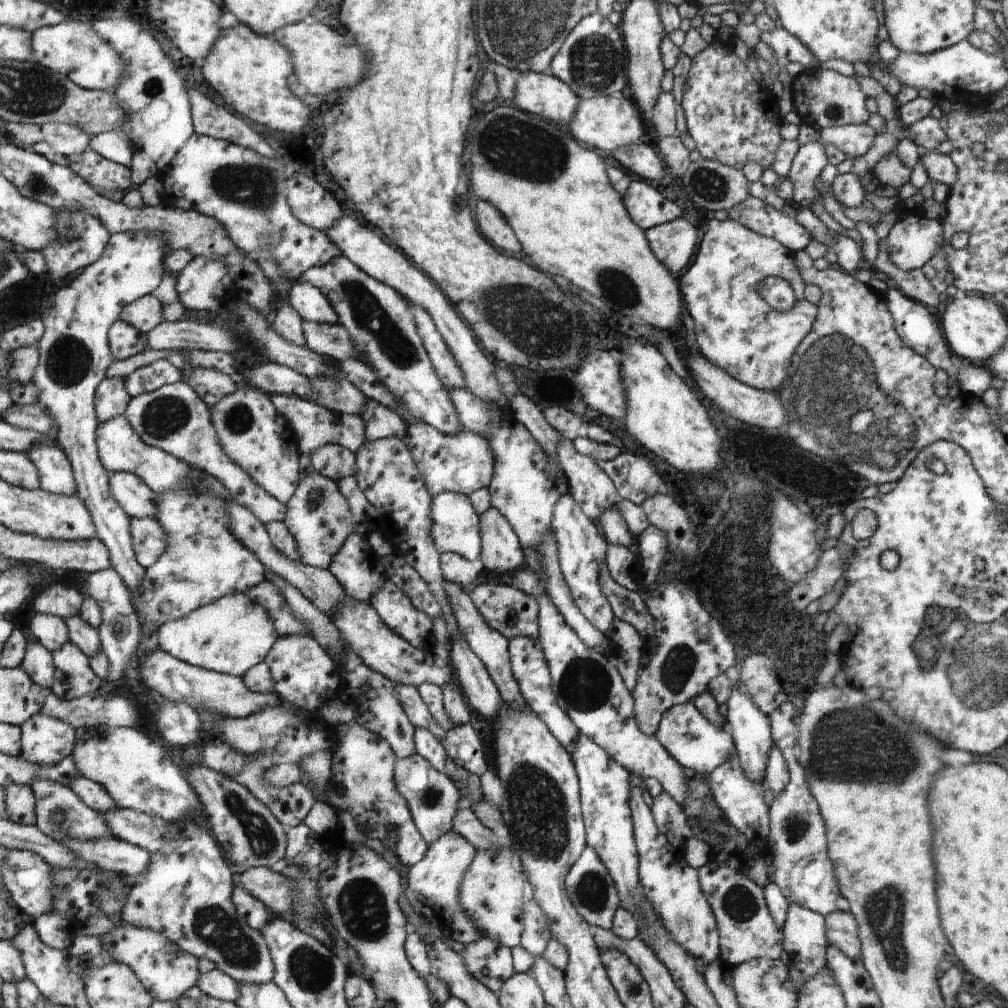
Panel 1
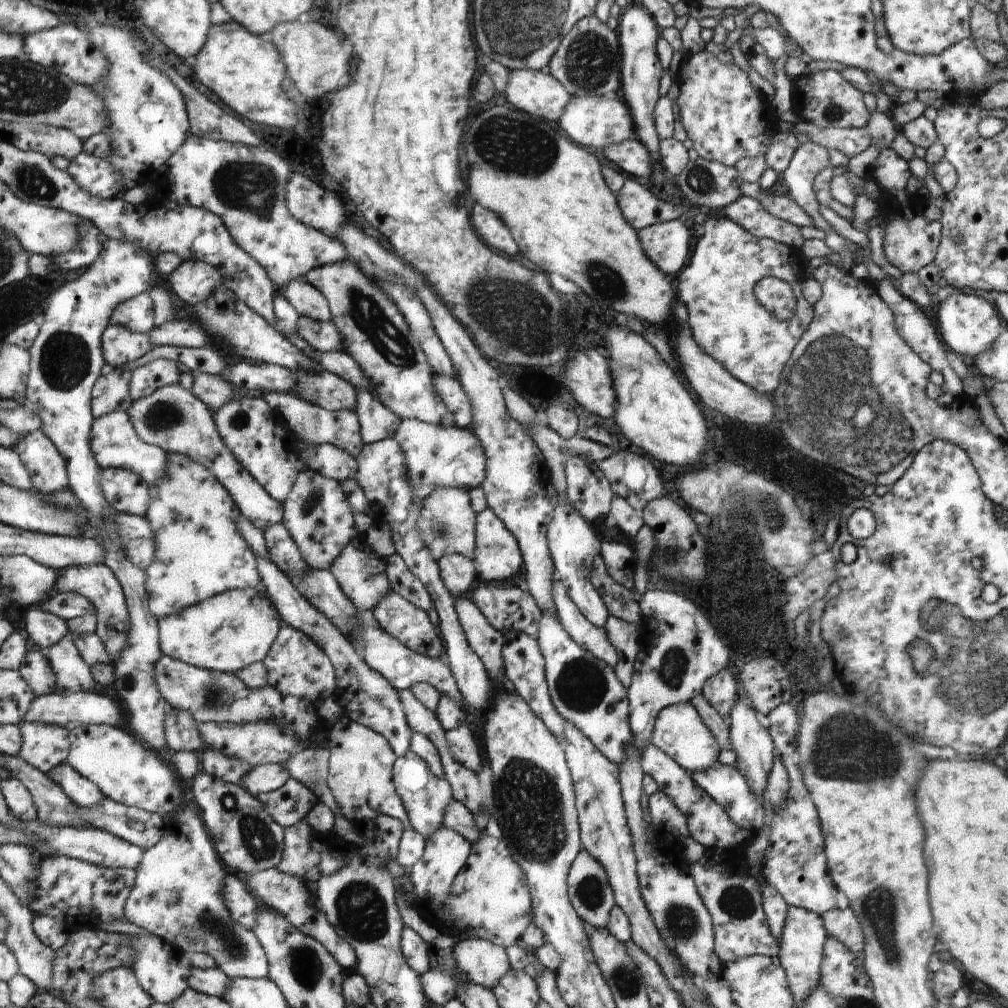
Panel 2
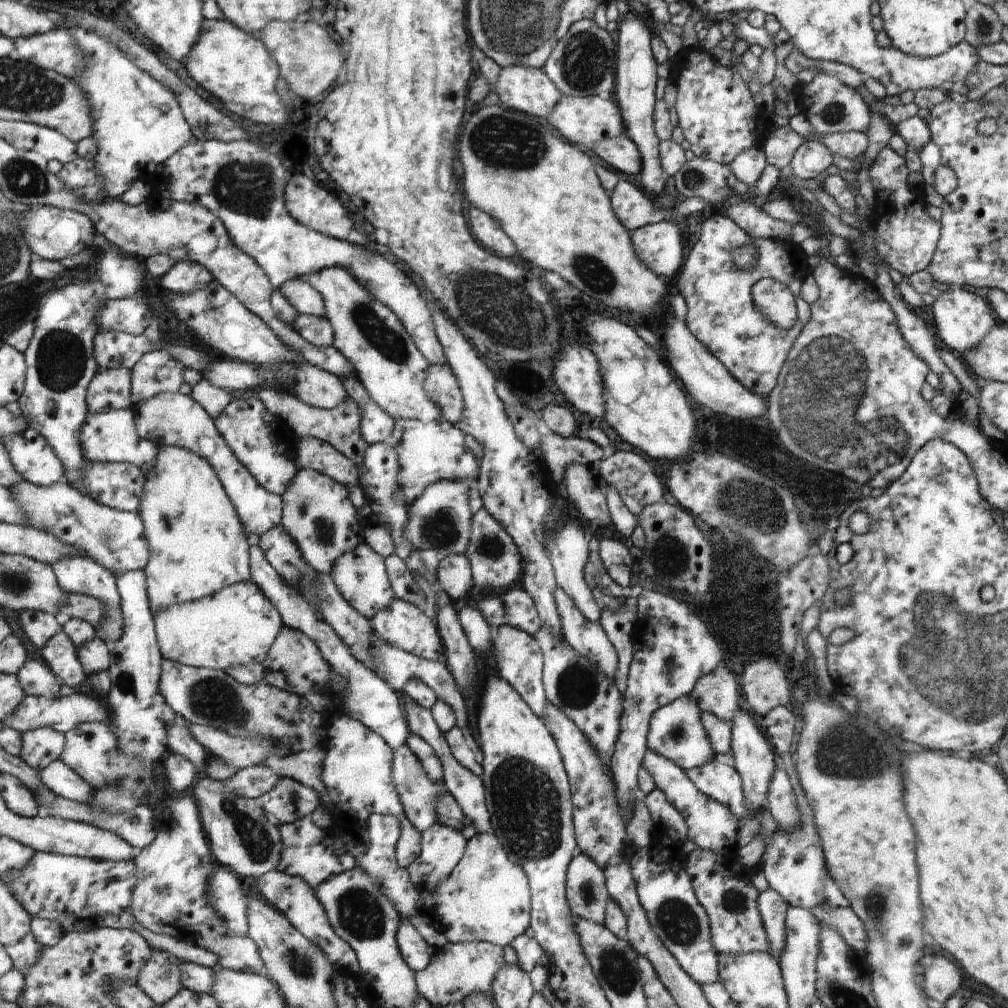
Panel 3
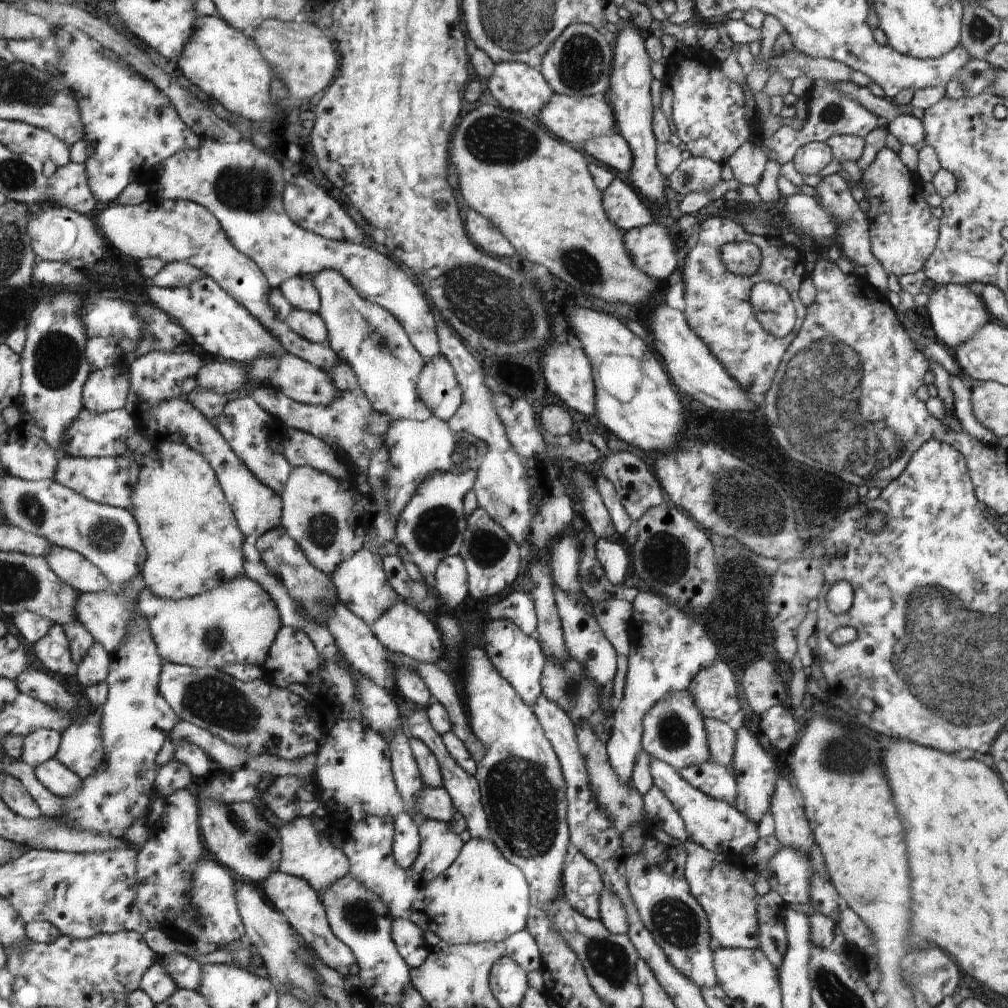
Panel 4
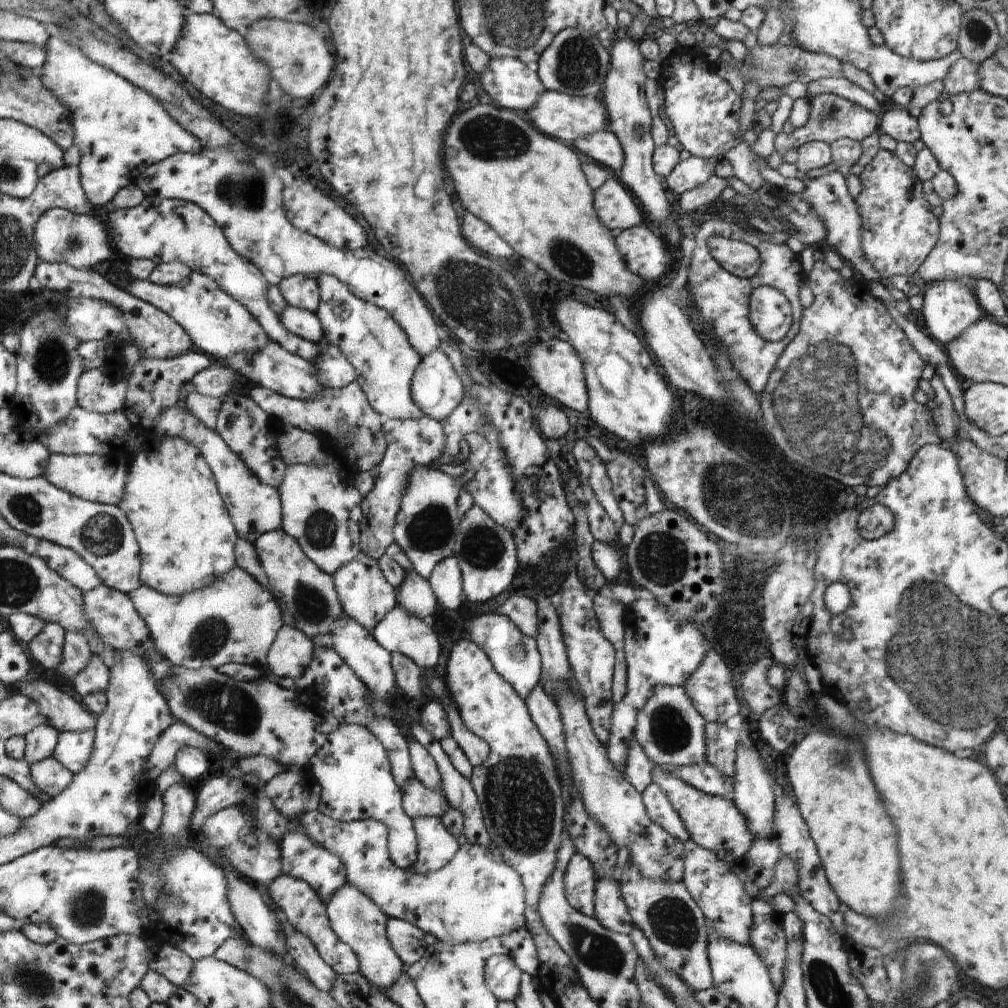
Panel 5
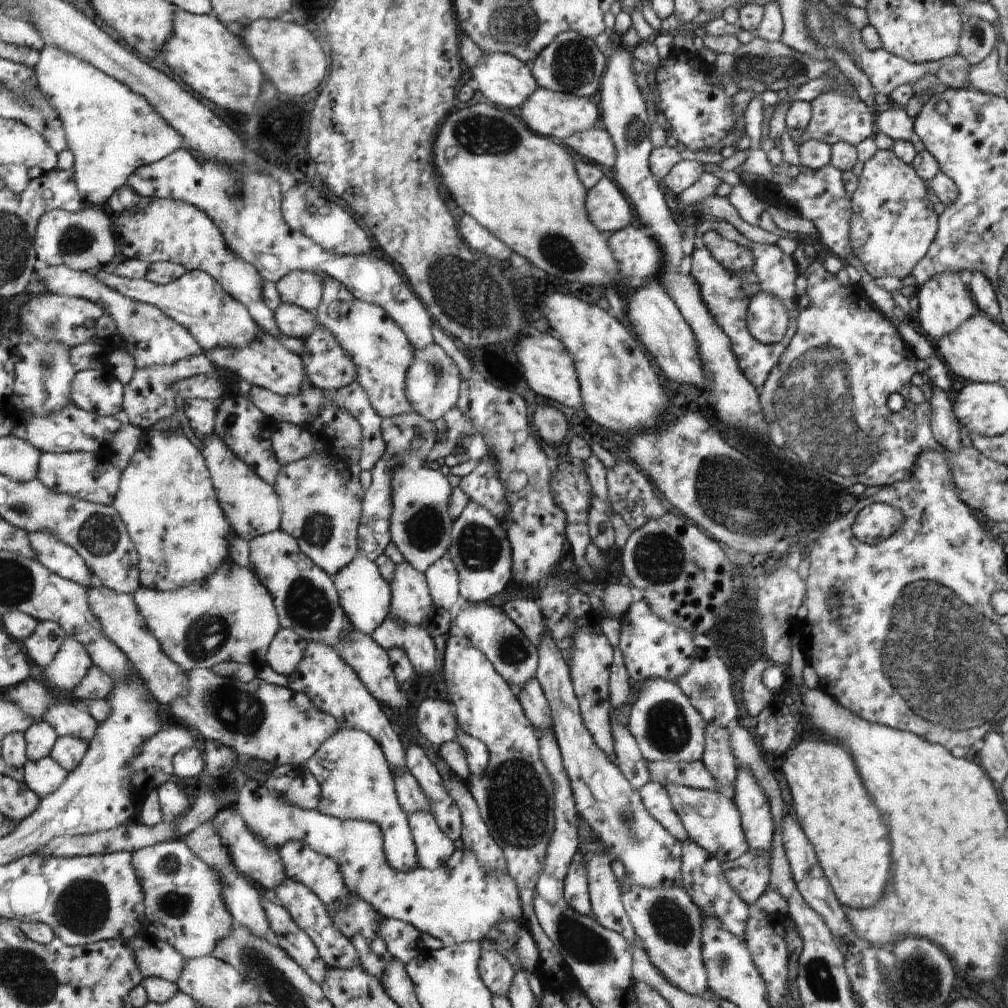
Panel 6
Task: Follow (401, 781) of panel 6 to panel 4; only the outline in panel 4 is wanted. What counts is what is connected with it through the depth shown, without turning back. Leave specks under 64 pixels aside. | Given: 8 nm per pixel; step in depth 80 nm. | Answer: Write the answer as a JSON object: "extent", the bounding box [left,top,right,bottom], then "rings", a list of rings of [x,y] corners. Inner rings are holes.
{"extent":[415,787,456,822],"rings":[[[424,787],[418,796],[415,809],[425,819],[449,822],[451,816],[456,813],[450,795],[444,787]]]}

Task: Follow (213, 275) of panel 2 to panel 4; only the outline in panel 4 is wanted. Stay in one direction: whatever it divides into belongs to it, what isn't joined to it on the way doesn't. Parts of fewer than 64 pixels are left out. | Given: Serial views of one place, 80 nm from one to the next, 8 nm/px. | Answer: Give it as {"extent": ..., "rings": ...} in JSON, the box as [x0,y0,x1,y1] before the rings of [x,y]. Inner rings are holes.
{"extent":[150,261,203,288],"rings":[[[174,261],[166,263],[161,271],[158,271],[150,282],[153,285],[164,288],[187,287],[203,277],[203,271],[191,263]]]}

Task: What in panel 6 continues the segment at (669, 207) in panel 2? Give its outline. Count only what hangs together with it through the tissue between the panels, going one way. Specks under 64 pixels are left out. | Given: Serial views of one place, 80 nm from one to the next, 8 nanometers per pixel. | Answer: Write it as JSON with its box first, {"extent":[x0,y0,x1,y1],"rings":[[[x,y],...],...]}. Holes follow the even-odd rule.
{"extent":[586,176,630,233],"rings":[[[608,176],[598,180],[586,193],[587,217],[602,233],[613,233],[630,224],[629,205],[625,194]]]}

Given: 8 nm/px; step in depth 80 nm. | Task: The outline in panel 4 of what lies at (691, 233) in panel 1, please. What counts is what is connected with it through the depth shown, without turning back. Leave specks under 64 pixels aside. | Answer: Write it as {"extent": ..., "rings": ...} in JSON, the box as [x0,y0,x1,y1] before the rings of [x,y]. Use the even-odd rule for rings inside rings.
{"extent":[623,220,676,278],"rings":[[[664,220],[634,227],[623,234],[624,248],[634,266],[650,278],[669,278],[676,272],[675,246]]]}

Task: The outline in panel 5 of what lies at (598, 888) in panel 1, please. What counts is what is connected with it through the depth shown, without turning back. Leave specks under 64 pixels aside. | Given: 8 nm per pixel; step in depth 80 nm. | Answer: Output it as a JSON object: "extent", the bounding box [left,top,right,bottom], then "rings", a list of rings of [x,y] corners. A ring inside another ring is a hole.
{"extent":[564,851,597,917],"rings":[[[578,851],[570,859],[564,873],[565,897],[574,910],[589,917],[595,913],[597,874],[588,857]]]}

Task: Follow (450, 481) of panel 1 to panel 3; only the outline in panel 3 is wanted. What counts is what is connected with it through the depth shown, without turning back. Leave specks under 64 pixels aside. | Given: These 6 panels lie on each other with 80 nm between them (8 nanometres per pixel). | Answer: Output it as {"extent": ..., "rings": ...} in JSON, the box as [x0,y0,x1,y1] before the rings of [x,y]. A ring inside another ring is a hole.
{"extent":[387,419,480,503],"rings":[[[395,419],[395,425],[387,441],[398,452],[400,474],[398,481],[403,499],[413,503],[422,491],[438,479],[464,479],[472,488],[477,488],[480,460],[464,446],[464,434],[446,419],[423,423],[418,419]]]}

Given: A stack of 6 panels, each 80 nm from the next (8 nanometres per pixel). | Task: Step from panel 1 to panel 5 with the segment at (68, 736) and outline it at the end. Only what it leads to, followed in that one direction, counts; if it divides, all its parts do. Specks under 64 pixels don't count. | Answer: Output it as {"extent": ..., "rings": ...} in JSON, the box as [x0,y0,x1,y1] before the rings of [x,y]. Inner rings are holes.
{"extent":[24,723,60,765],"rings":[[[42,723],[24,733],[26,738],[26,757],[24,760],[31,765],[52,757],[58,746],[60,732],[51,724]]]}

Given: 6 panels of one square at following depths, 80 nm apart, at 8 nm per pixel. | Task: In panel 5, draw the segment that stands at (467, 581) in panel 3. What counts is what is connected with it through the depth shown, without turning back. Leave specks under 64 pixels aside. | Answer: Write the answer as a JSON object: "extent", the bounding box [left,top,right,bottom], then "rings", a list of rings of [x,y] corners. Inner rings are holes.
{"extent":[427,555,463,610],"rings":[[[454,555],[436,564],[427,581],[431,583],[435,597],[444,608],[456,610],[463,605],[463,574]]]}

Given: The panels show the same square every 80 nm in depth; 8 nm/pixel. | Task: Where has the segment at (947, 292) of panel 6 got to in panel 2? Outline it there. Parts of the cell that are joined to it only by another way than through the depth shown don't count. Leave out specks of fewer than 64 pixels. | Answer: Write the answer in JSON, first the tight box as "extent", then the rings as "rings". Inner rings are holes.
{"extent":[938,291,1005,363],"rings":[[[960,291],[950,294],[946,300],[940,303],[938,324],[940,325],[942,340],[946,342],[946,348],[956,352],[970,363],[976,355],[979,355],[988,347],[991,348],[997,334],[1001,333],[1005,327],[1004,321],[993,304],[990,304],[982,296],[964,294]]]}

